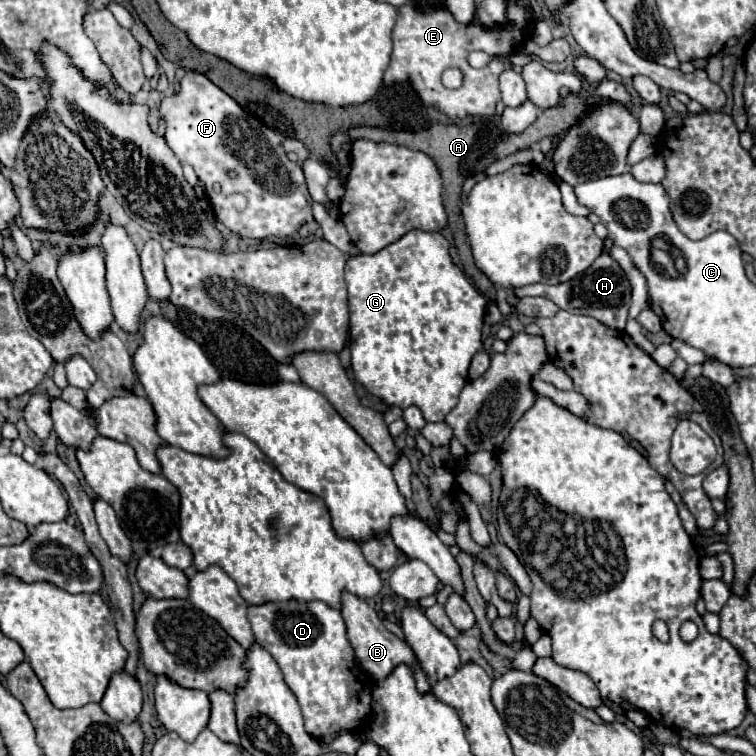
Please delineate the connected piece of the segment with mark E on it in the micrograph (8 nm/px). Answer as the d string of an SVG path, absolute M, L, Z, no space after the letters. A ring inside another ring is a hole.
M506 3L508 23L500 29L484 29L474 23L462 25L456 23L448 9L436 9L430 13L418 13L410 5L404 5L398 9L398 21L392 31L394 41L394 53L392 61L384 73L384 83L396 83L396 81L408 81L412 79L414 89L418 91L420 99L426 105L434 105L440 111L444 111L448 117L466 117L466 115L492 115L496 101L500 99L498 91L498 75L510 67L504 61L492 59L486 69L474 69L468 65L468 53L470 51L488 51L488 55L496 53L512 53L514 45L522 43L526 27L530 25L526 21L526 3ZM448 67L460 67L464 73L464 83L460 89L442 89L440 75Z

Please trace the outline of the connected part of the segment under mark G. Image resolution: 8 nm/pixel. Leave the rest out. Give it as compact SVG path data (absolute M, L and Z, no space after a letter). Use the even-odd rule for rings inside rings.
M408 231L408 235L402 235L396 243L390 243L388 247L380 249L376 255L356 255L350 257L346 263L346 283L348 283L348 309L350 309L350 351L352 351L352 373L354 379L368 389L372 395L380 397L388 405L396 405L400 409L406 409L410 405L416 405L424 419L428 423L444 421L444 417L456 407L458 395L462 387L468 381L468 365L476 353L484 351L482 341L482 323L484 323L484 311L486 311L486 297L468 281L464 271L452 263L452 257L448 253L448 239L438 231Z

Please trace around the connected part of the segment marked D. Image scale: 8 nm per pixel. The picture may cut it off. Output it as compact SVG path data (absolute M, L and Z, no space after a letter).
M290 599L288 603L248 605L248 621L252 625L256 641L280 665L286 685L296 695L302 707L306 731L312 737L316 737L320 743L326 745L342 731L356 731L362 727L364 719L370 713L372 681L366 675L362 675L362 671L354 661L354 651L346 639L346 625L340 611L328 607L328 603L296 603L296 599Z

